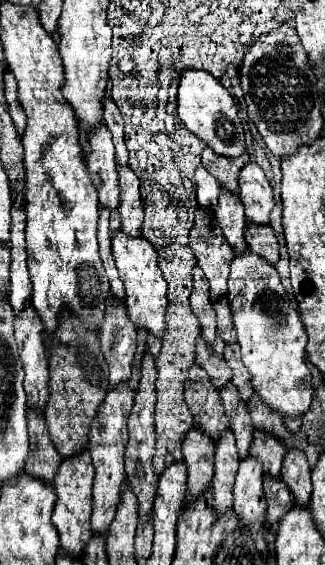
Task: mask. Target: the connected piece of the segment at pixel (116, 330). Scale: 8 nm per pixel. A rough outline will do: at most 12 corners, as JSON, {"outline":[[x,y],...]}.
{"outline":[[109,292],[99,332],[111,390],[131,378],[137,328]]}

